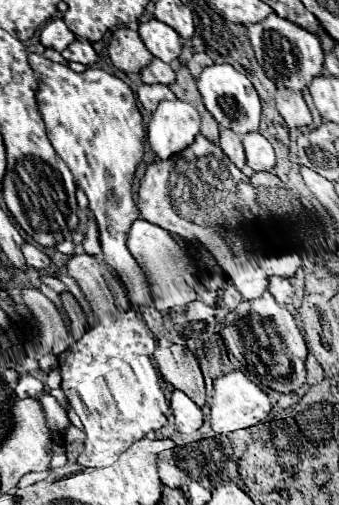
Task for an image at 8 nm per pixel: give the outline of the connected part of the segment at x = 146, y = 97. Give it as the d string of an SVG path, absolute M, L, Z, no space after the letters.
M140 85L138 91L136 91L136 95L138 95L142 107L146 111L150 111L150 113L156 111L156 107L158 107L160 101L164 101L164 99L174 101L176 99L176 95L166 85Z

